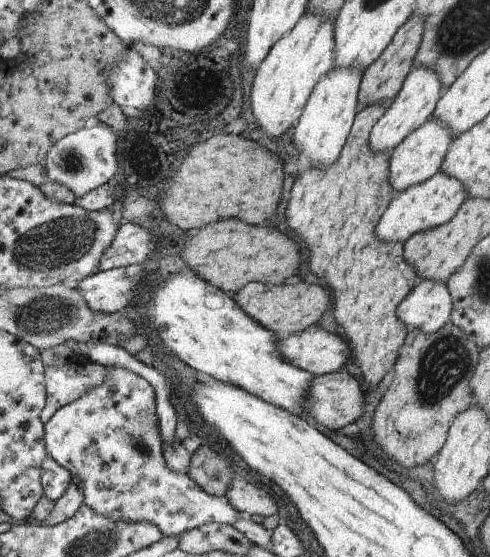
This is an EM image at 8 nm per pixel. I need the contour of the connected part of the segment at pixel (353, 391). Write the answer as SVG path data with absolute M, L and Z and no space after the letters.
M345 370L321 375L313 382L309 400L312 423L327 430L337 430L355 421L363 414L365 394L355 376Z

